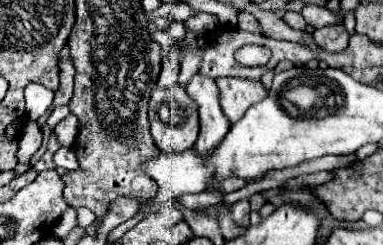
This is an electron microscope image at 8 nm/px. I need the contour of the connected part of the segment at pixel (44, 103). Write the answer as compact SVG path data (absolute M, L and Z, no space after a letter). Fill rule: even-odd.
M29 83L25 87L25 101L27 101L29 119L35 121L35 119L39 119L51 107L51 103L53 103L53 91L45 89L39 83Z

